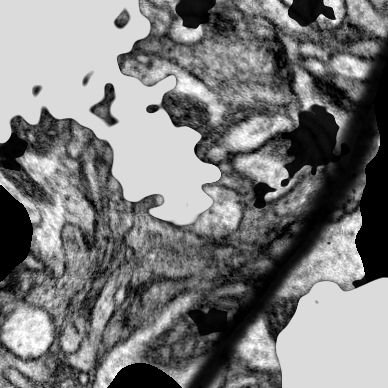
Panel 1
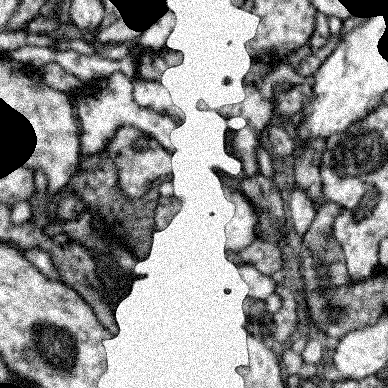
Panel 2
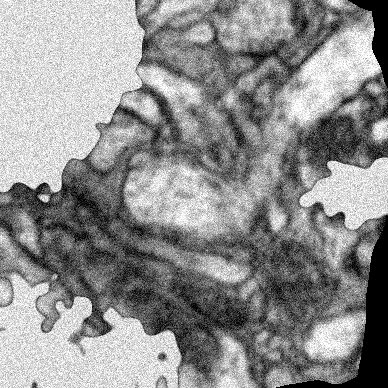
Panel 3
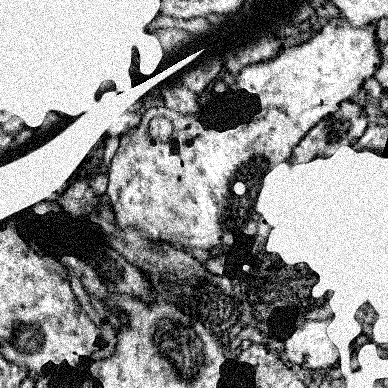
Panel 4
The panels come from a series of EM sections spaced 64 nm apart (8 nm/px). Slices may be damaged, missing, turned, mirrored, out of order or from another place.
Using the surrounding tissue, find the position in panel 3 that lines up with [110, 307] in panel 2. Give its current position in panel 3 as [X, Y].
[82, 290]

